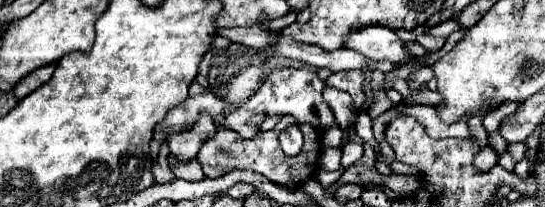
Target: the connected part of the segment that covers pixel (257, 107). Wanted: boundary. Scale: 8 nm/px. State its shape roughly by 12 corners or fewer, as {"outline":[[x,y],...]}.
{"outline":[[316,68],[272,70],[222,120],[254,138],[262,120],[292,114],[316,128],[334,124]]}

